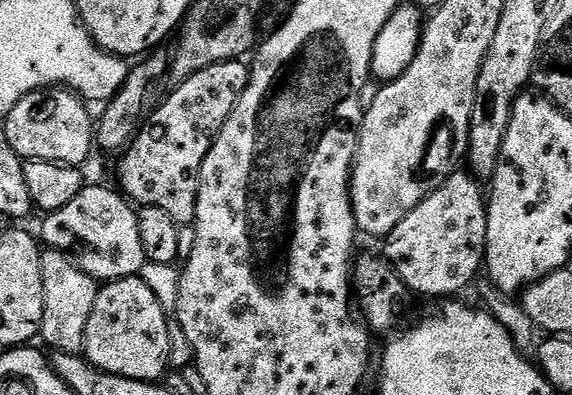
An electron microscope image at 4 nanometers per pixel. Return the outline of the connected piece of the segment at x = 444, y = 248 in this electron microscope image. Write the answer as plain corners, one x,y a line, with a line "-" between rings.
453,171
449,177
444,178
440,182
440,186
434,190
429,197
422,199
422,203
418,203
418,207
414,207
414,211
410,211
406,215
406,219
402,219
402,223
398,223
398,227
394,227
394,231
389,233
386,240
383,242
384,250
382,250
383,256
386,258
389,265
395,269
398,276
404,281
404,284
408,286
409,290
413,294
421,293
424,297
440,297
439,299
448,299
453,295
460,295
460,292
471,283
476,277
476,272
481,272
482,262
484,261
484,248
488,242
488,211
486,208
486,193
483,189
481,182
477,181
472,176
471,172

